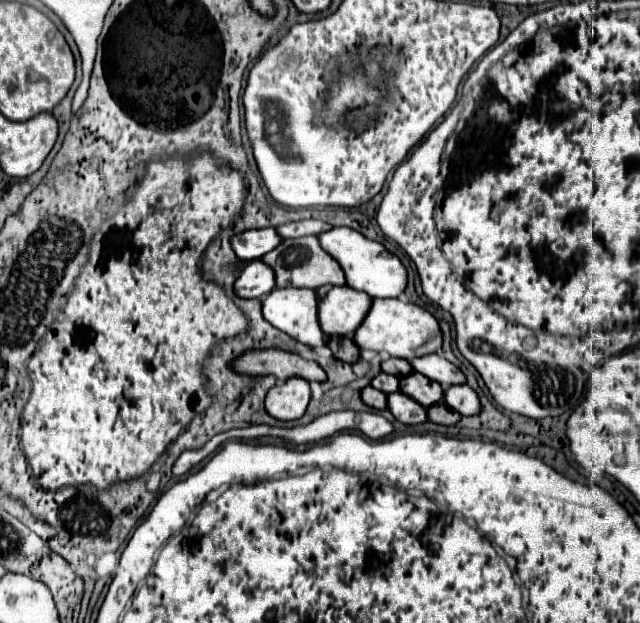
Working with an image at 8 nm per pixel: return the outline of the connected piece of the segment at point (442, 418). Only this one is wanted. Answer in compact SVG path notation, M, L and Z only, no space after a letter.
M439 402L439 406L429 406L427 408L427 416L431 422L435 424L445 424L445 426L451 426L451 424L457 424L461 414L451 410L445 402Z

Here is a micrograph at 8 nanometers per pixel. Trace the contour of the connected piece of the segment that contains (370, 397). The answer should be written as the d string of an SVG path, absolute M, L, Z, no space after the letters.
M367 386L363 392L361 392L361 400L371 406L371 408L377 408L377 410L383 410L387 406L387 394L375 390L373 386Z

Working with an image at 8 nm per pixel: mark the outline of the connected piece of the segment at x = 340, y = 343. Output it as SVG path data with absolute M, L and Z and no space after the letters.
M327 338L327 346L331 348L337 360L343 360L343 362L359 360L359 348L351 338Z

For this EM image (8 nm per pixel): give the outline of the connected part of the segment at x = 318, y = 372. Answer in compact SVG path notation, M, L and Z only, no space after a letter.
M247 350L243 356L233 358L231 370L249 376L275 376L277 380L287 380L291 376L301 376L305 380L323 382L327 374L313 360L303 360L293 352L283 350Z

